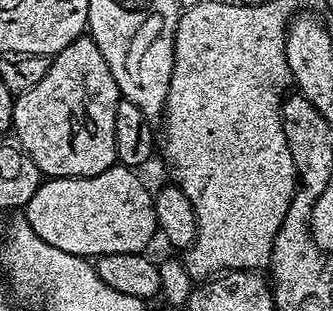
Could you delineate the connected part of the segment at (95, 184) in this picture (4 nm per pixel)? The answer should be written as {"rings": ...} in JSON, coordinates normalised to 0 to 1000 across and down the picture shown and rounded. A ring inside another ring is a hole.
{"rings":[[[348,531],[279,569],[132,572],[111,621],[81,650],[78,727],[93,730],[123,775],[147,775],[147,788],[171,788],[171,801],[222,820],[294,826],[327,814],[438,810],[453,765],[471,756],[462,637],[405,563],[414,559],[396,540]]]}

